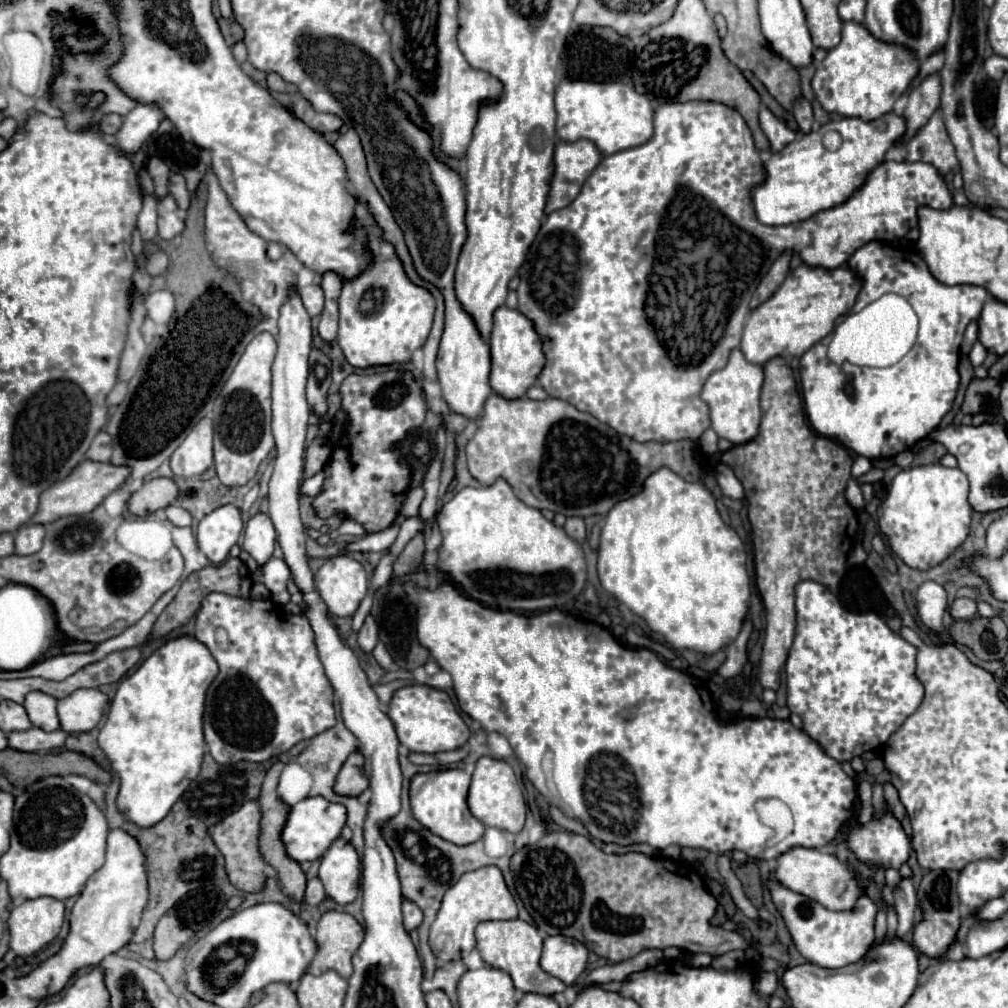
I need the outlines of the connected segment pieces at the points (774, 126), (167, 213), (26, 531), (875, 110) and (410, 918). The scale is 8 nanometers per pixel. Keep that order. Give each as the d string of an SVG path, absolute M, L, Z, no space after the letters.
M761 105L759 111L759 121L761 121L761 129L769 139L771 145L771 153L781 151L783 147L787 147L787 143L795 141L797 133L793 129L789 129L785 123L781 123L765 105Z
M167 195L163 201L159 201L157 209L159 209L159 221L157 221L159 237L165 239L165 241L169 241L169 239L173 239L175 235L179 235L183 231L183 221L175 213L177 205L175 205L175 201L173 201L171 195Z
M23 525L15 533L15 553L17 555L31 555L41 549L45 529L43 525Z
M843 23L841 43L827 53L817 65L813 91L825 111L835 111L845 117L873 121L893 109L893 103L909 89L919 75L921 59L903 45L887 43L869 33L863 23Z
M403 901L403 921L405 921L405 927L407 927L407 933L411 933L413 929L417 929L423 921L423 913L421 909L411 903L411 901Z

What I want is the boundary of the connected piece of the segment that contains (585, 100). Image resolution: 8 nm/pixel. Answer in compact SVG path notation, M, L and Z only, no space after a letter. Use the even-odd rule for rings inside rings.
M563 79L555 93L555 109L557 109L559 139L563 141L589 139L601 149L603 155L643 145L653 135L655 107L645 95L637 93L630 82L591 83L591 81Z

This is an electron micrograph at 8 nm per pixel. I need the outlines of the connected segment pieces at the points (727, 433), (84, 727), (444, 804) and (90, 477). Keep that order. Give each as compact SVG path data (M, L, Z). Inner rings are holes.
M739 349L731 351L729 363L723 369L711 373L711 377L703 385L701 399L709 403L711 427L719 437L739 445L751 441L757 435L761 421L761 407L759 407L761 387L763 387L763 367L755 363L747 363L745 355Z
M77 689L65 699L57 701L57 715L65 733L91 731L107 705L107 695L99 689Z
M441 769L431 771L423 775L415 775L411 779L411 811L423 827L427 827L431 833L455 843L455 845L469 845L483 837L485 825L475 819L467 807L467 791L469 791L471 775L463 769Z
M87 459L79 463L67 479L51 485L47 491L41 493L39 511L35 513L31 523L51 523L51 521L57 521L59 517L91 513L109 493L119 489L127 481L129 475L131 471L127 471L127 467L111 467L111 463L97 463L97 461Z

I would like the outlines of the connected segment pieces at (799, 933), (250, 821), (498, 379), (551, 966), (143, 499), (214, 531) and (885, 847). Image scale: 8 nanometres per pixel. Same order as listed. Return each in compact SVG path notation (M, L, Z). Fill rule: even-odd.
M771 877L765 879L763 885L769 889L771 899L793 939L793 945L809 963L817 967L845 967L849 963L859 961L871 947L875 939L873 925L877 907L867 895L863 895L857 901L853 911L829 911L827 907L815 903L813 899L807 899L805 895L791 891L789 887L779 887L779 883L775 883L775 879Z
M251 799L241 805L235 813L227 815L213 827L209 827L209 835L213 837L215 845L225 857L225 871L233 887L245 893L259 893L265 889L267 883L267 873L263 863L263 855L259 855L259 801Z
M503 305L493 315L493 331L489 337L489 345L491 345L491 389L505 399L523 397L545 365L541 337L535 333L533 323L517 309L507 309Z
M553 935L543 941L541 967L549 975L555 975L563 983L573 983L587 965L589 951L577 939L565 935Z
M167 477L151 479L151 481L143 483L143 487L137 489L129 497L127 507L133 515L147 517L149 513L153 513L157 509L163 509L163 507L171 505L175 501L177 493L179 493L179 487L173 479L167 479Z
M223 505L199 521L197 543L199 549L213 563L223 563L229 555L229 549L237 543L243 531L243 521L239 507Z
M885 813L881 821L871 821L859 833L855 827L849 835L849 847L855 855L859 853L859 859L863 861L875 861L899 869L909 857L911 841L901 823L891 813Z

